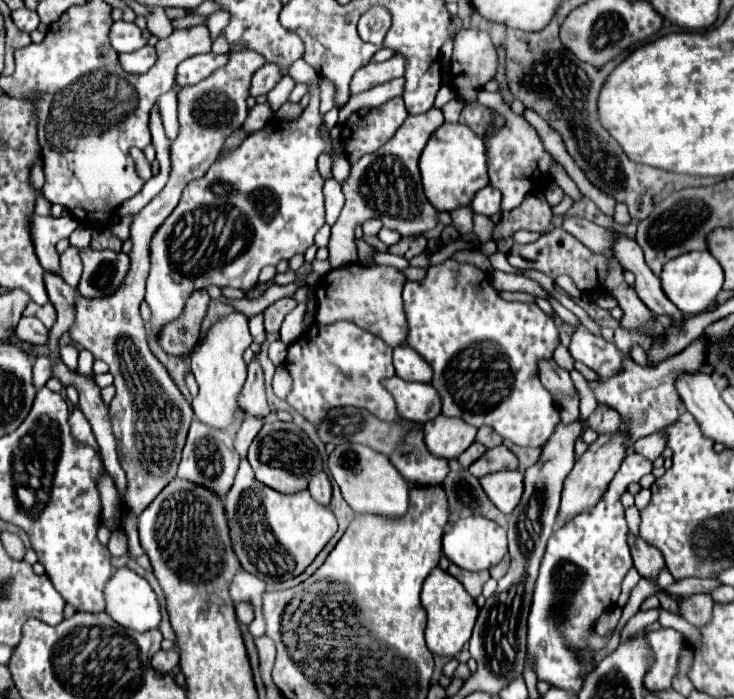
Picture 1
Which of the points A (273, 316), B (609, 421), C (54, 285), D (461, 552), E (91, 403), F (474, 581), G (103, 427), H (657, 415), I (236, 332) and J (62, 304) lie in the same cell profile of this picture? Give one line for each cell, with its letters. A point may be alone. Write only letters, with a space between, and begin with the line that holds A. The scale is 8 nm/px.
A
B
C J
D
E G
F
H
I

